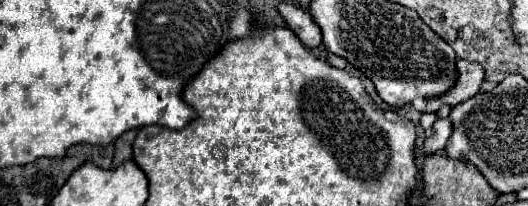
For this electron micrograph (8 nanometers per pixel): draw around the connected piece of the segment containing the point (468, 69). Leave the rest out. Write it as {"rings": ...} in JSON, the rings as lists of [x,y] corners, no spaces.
{"rings":[[[458,60],[458,72],[460,72],[460,80],[456,82],[456,88],[452,88],[452,92],[446,92],[446,96],[428,100],[428,106],[426,106],[428,112],[438,112],[438,108],[444,104],[456,106],[480,92],[484,84],[484,68],[478,62]]]}

